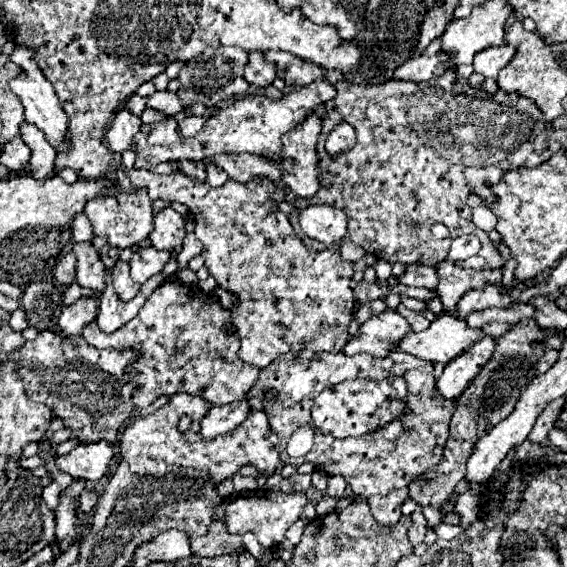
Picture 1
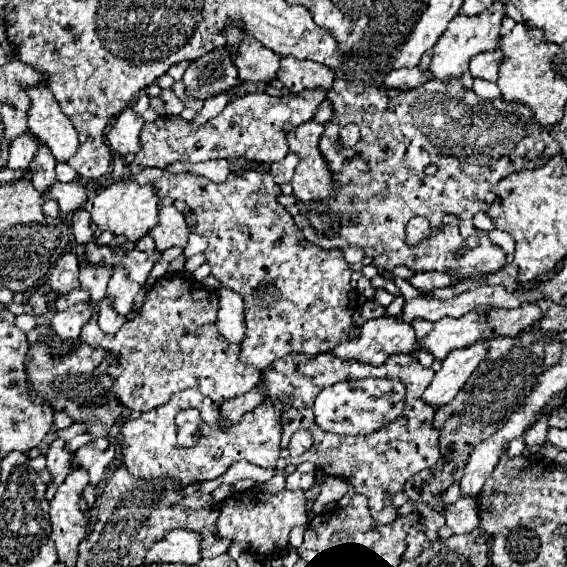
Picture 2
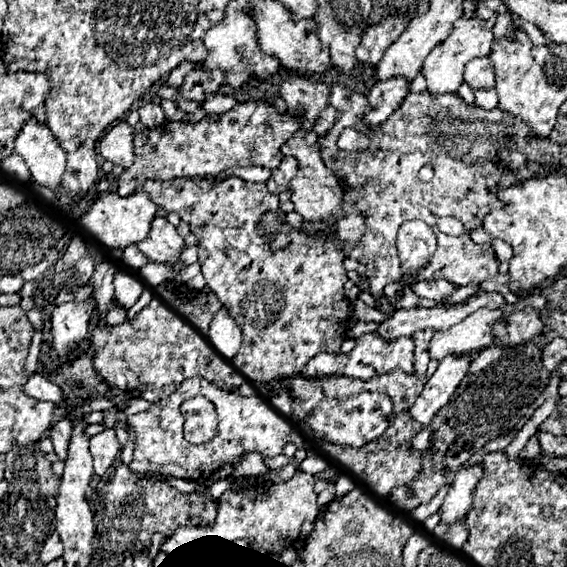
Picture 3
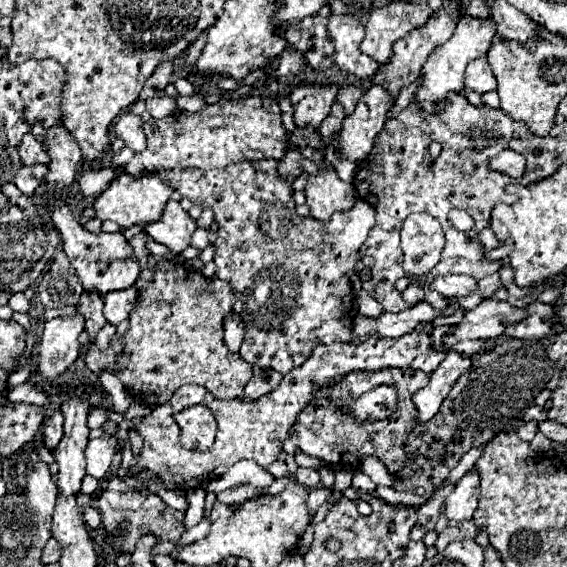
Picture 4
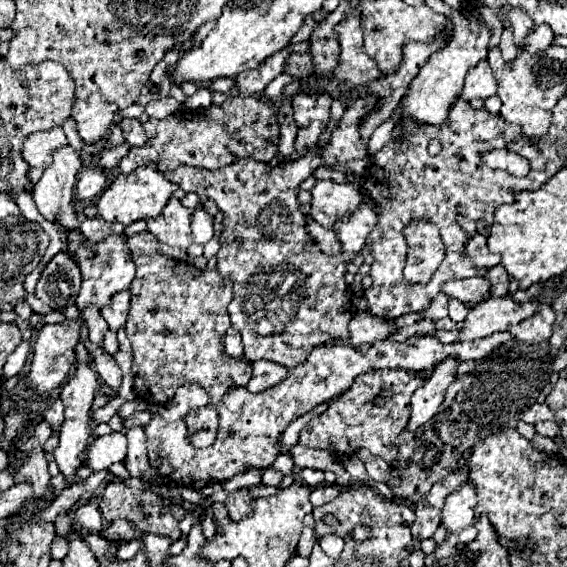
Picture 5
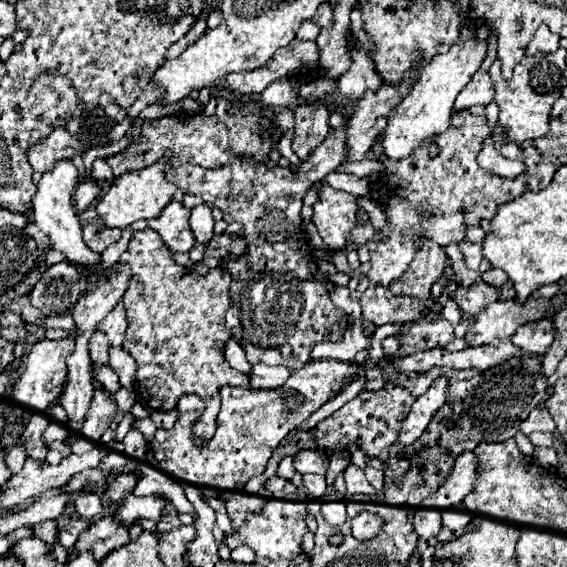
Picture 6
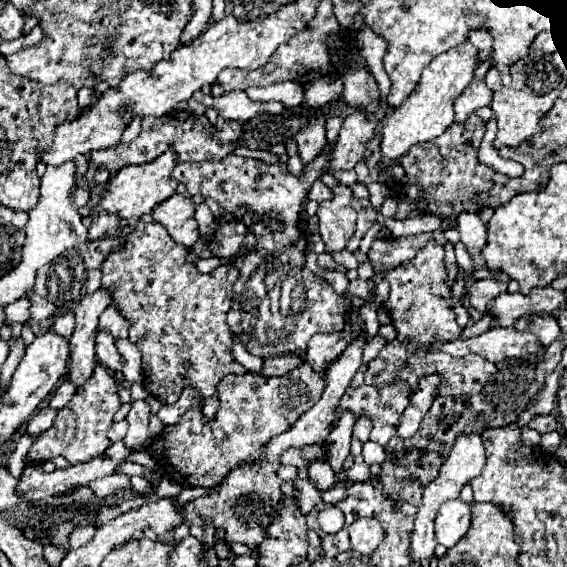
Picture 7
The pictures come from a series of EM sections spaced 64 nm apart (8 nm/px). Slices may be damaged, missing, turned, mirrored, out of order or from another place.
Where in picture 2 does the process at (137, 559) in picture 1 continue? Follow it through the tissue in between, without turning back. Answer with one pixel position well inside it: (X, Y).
(179, 546)

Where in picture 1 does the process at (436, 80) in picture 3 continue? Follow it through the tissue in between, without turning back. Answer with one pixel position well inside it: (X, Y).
(465, 38)

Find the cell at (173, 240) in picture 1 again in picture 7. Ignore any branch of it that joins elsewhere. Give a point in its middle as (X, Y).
(177, 216)

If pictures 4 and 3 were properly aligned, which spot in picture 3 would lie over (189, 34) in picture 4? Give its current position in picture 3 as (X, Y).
(184, 41)

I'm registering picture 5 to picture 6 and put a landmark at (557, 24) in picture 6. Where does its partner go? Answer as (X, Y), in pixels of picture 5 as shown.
(557, 22)

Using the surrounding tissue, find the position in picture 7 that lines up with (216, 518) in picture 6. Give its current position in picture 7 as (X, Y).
(213, 528)

